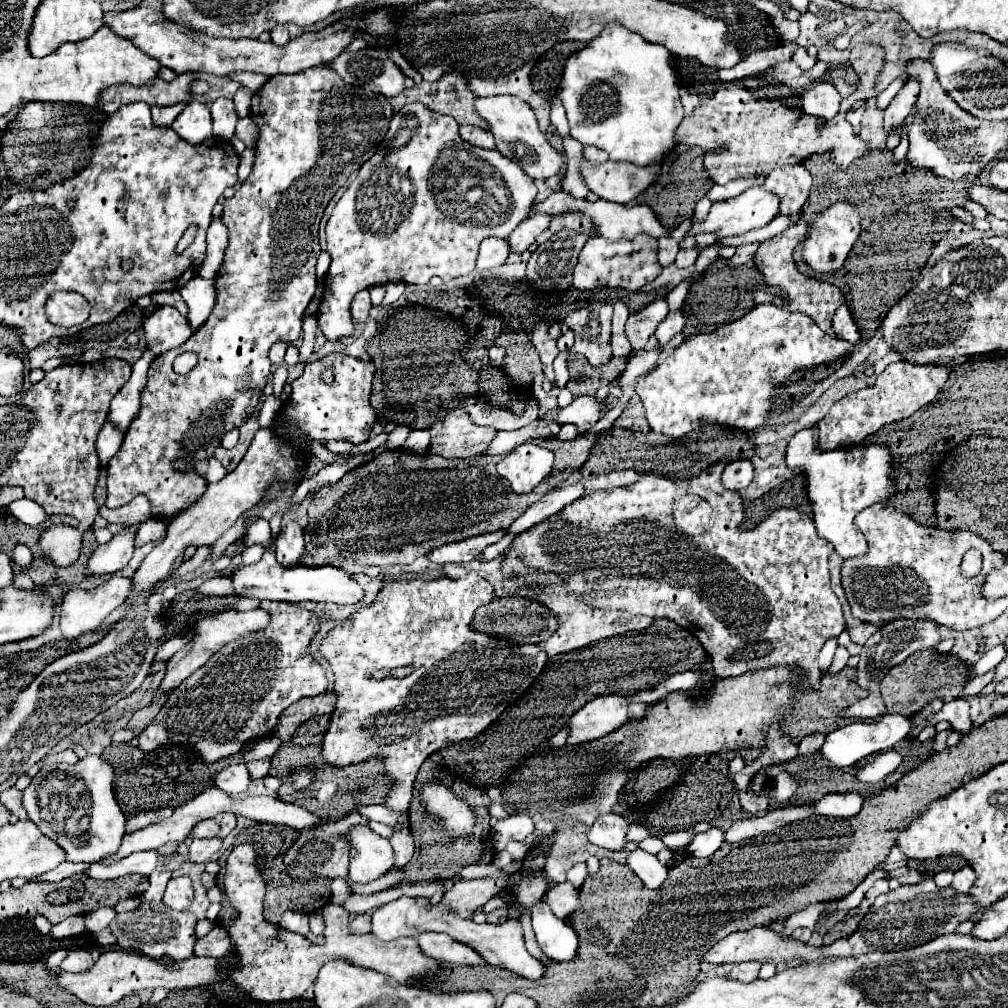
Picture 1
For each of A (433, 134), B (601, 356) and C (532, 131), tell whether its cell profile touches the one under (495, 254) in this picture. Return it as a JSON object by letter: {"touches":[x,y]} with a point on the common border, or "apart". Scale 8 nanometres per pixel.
{"A":{"touches":[480,244]},"B":"apart","C":"apart"}

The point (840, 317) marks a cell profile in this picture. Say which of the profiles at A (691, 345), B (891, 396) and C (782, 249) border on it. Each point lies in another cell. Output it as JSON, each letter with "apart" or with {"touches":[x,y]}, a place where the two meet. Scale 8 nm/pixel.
{"A":{"touches":[845,341]},"B":"apart","C":{"touches":[834,315]}}

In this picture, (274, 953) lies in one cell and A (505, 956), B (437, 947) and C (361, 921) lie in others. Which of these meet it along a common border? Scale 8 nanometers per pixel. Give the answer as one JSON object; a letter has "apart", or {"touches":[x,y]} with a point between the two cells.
{"A":{"touches":[391,939]},"B":{"touches":[424,954]},"C":{"touches":[356,932]}}

